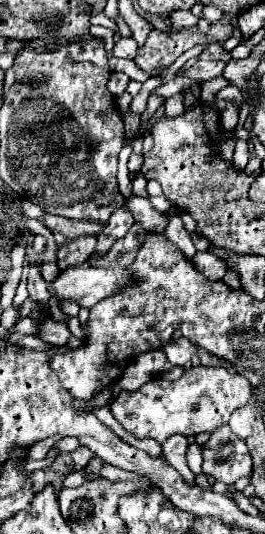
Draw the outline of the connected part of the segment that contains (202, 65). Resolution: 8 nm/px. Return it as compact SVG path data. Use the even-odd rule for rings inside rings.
M198 60L188 70L188 76L194 82L206 82L206 80L212 80L212 78L222 76L224 74L224 68L226 68L226 62L222 62L222 60Z

